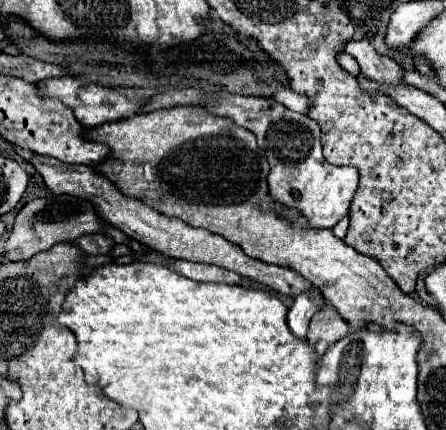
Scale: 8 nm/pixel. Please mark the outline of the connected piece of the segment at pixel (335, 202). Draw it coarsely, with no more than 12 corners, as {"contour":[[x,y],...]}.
{"contour":[[272,98],[204,102],[252,130],[270,194],[312,228],[334,228],[358,188],[326,162],[320,126]]}

